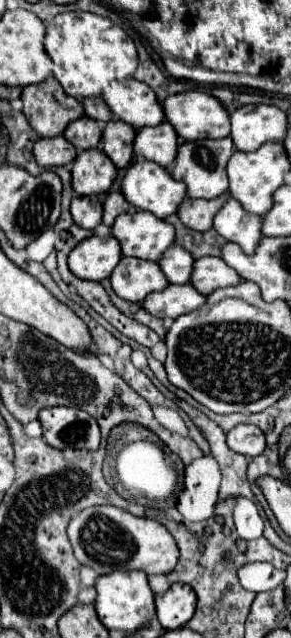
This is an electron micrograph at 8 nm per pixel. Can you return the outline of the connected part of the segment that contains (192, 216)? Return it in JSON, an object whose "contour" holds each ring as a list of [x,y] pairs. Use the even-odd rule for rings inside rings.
{"contour":[[[227,193],[217,199],[211,199],[211,201],[185,197],[177,209],[177,215],[185,227],[205,233],[213,227],[213,215],[217,209],[221,209],[225,199],[227,199]]]}

